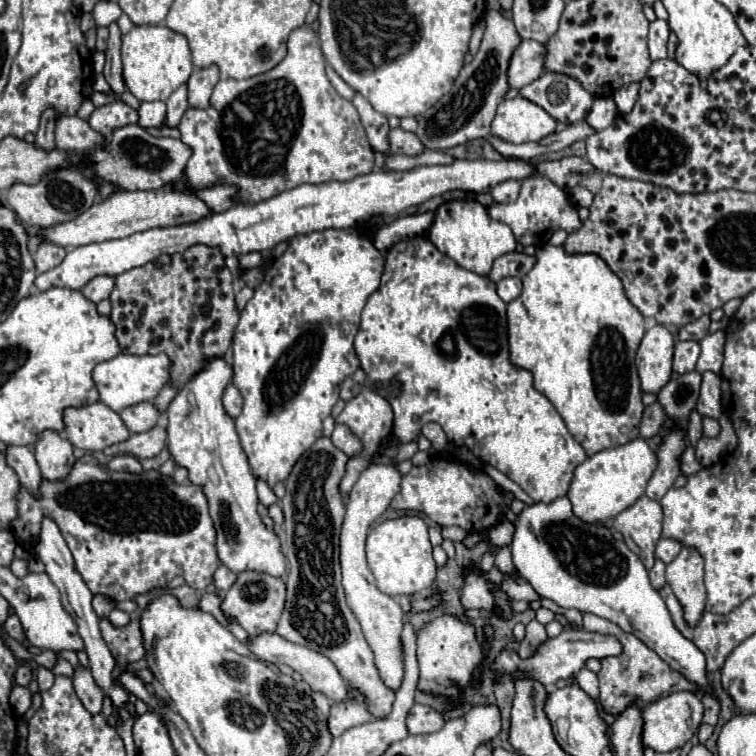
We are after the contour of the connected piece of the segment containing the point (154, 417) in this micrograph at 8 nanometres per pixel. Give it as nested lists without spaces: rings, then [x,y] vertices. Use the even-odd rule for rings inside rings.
[[[140,402],[122,410],[120,416],[124,424],[130,428],[130,432],[146,432],[158,424],[158,418],[162,416],[162,412],[150,402]]]

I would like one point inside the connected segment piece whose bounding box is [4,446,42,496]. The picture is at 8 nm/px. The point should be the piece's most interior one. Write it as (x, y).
(21, 459)

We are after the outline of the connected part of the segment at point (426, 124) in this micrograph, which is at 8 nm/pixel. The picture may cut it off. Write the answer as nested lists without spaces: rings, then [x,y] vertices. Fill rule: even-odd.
[[[488,10],[484,14],[486,30],[480,52],[474,56],[470,64],[464,64],[458,78],[454,80],[452,90],[442,96],[418,122],[416,136],[428,150],[448,150],[468,140],[490,136],[490,122],[498,104],[504,100],[508,86],[508,66],[514,50],[522,42],[518,36],[514,22],[504,18],[498,10]]]

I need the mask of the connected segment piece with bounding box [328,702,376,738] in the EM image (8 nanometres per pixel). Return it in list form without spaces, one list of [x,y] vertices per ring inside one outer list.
[[[340,702],[340,704],[332,704],[328,728],[330,728],[330,734],[336,738],[344,730],[370,720],[376,720],[376,718],[370,716],[370,712],[364,708],[362,702]]]

